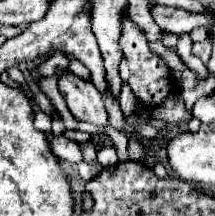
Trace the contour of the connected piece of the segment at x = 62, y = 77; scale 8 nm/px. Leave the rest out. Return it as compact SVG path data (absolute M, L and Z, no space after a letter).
M61 71L57 79L59 93L65 97L69 111L75 119L95 123L95 125L107 125L107 109L103 105L103 99L97 91L97 87L91 81L85 81L71 71Z

